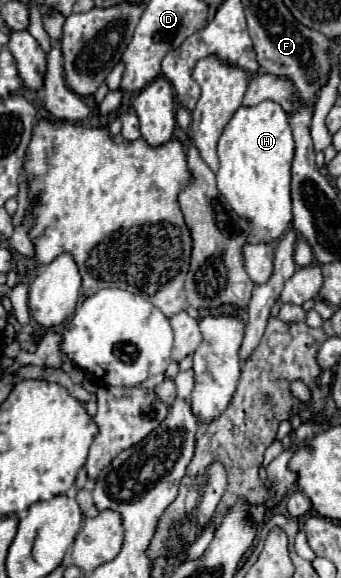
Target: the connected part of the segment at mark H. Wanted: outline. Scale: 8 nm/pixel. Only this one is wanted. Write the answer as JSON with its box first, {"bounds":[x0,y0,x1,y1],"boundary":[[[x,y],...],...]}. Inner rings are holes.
{"bounds":[217,101,293,243],"boundary":[[[265,101],[255,107],[239,107],[219,139],[217,155],[217,189],[237,215],[249,219],[249,243],[275,243],[293,221],[293,135],[289,115],[273,101]]]}

